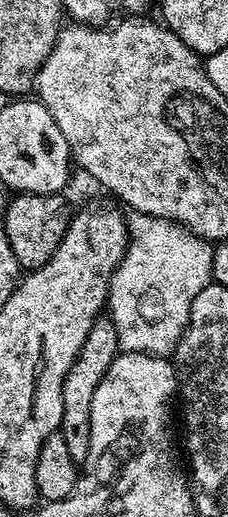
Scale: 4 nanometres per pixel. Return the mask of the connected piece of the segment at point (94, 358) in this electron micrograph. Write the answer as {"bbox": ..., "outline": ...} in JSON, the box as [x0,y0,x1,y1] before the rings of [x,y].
{"bbox":[59,319,118,462],"outline":[[[99,319],[95,322],[91,334],[87,334],[87,342],[81,347],[81,355],[65,375],[61,390],[63,416],[59,431],[63,442],[67,442],[67,451],[71,453],[74,462],[84,462],[87,458],[87,450],[91,446],[91,398],[95,398],[95,390],[99,390],[99,382],[103,382],[111,362],[118,355],[117,335],[112,319]]]}

